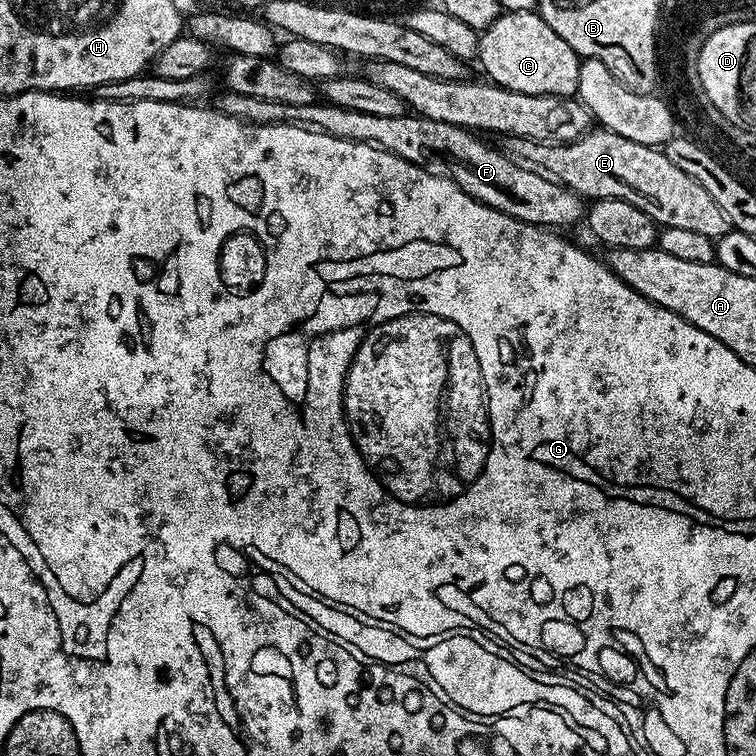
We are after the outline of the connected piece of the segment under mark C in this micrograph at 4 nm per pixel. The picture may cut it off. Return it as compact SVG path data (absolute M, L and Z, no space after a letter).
M529 10L526 12L509 12L501 14L491 26L483 29L480 38L480 51L478 64L484 67L484 72L491 83L506 90L514 90L522 94L542 94L543 96L576 96L578 86L578 70L580 69L581 57L571 48L546 22L542 19L539 11Z

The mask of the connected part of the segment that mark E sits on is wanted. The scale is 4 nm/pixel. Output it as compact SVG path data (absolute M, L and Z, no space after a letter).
M596 126L568 144L509 136L506 148L519 164L551 176L562 187L589 201L618 198L630 202L630 206L638 206L642 214L650 214L658 226L694 230L697 234L706 234L713 242L730 230L726 214L722 214L722 206L710 198L710 190L698 186L690 174L678 170L659 147L630 142L630 138L622 138L607 128Z

